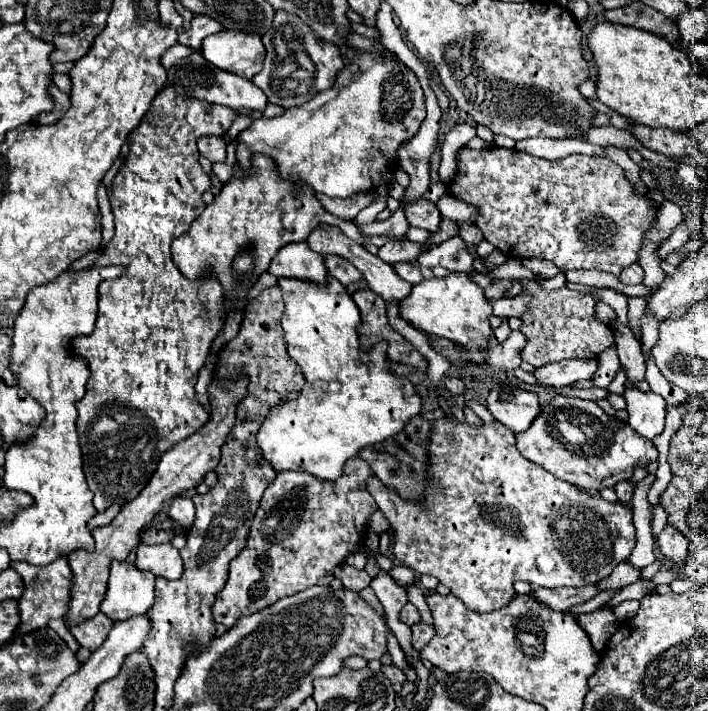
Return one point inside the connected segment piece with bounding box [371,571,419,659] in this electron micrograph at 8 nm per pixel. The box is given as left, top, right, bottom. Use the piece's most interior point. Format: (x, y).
(392, 597)

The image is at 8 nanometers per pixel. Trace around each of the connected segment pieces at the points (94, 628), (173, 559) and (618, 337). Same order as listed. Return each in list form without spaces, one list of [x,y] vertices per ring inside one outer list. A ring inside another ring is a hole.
[[[99,613],[93,619],[71,627],[71,633],[81,647],[87,647],[89,651],[95,651],[107,639],[111,627],[113,627],[113,623],[107,619],[107,615]]]
[[[141,543],[137,547],[135,567],[141,571],[149,571],[155,577],[165,577],[165,579],[179,579],[183,573],[181,555],[171,543],[167,545]]]
[[[613,323],[613,333],[615,333],[615,345],[617,345],[617,355],[621,367],[625,367],[625,375],[631,383],[639,383],[645,379],[645,357],[641,351],[641,343],[635,341],[633,333],[625,325]]]

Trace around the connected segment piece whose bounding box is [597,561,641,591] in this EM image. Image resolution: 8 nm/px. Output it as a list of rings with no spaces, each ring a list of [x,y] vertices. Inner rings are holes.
[[[627,561],[627,563],[621,563],[619,567],[615,567],[615,571],[613,571],[607,579],[601,579],[601,581],[597,583],[597,587],[599,587],[599,591],[617,591],[617,589],[623,589],[623,587],[635,583],[637,577],[639,577],[639,573],[641,573],[641,571],[635,569],[635,567]]]

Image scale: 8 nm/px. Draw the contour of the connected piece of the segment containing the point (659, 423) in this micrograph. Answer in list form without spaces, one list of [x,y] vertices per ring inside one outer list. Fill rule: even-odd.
[[[625,387],[629,425],[645,439],[653,439],[663,431],[665,425],[665,401],[661,395],[651,391],[643,393],[637,387]]]

